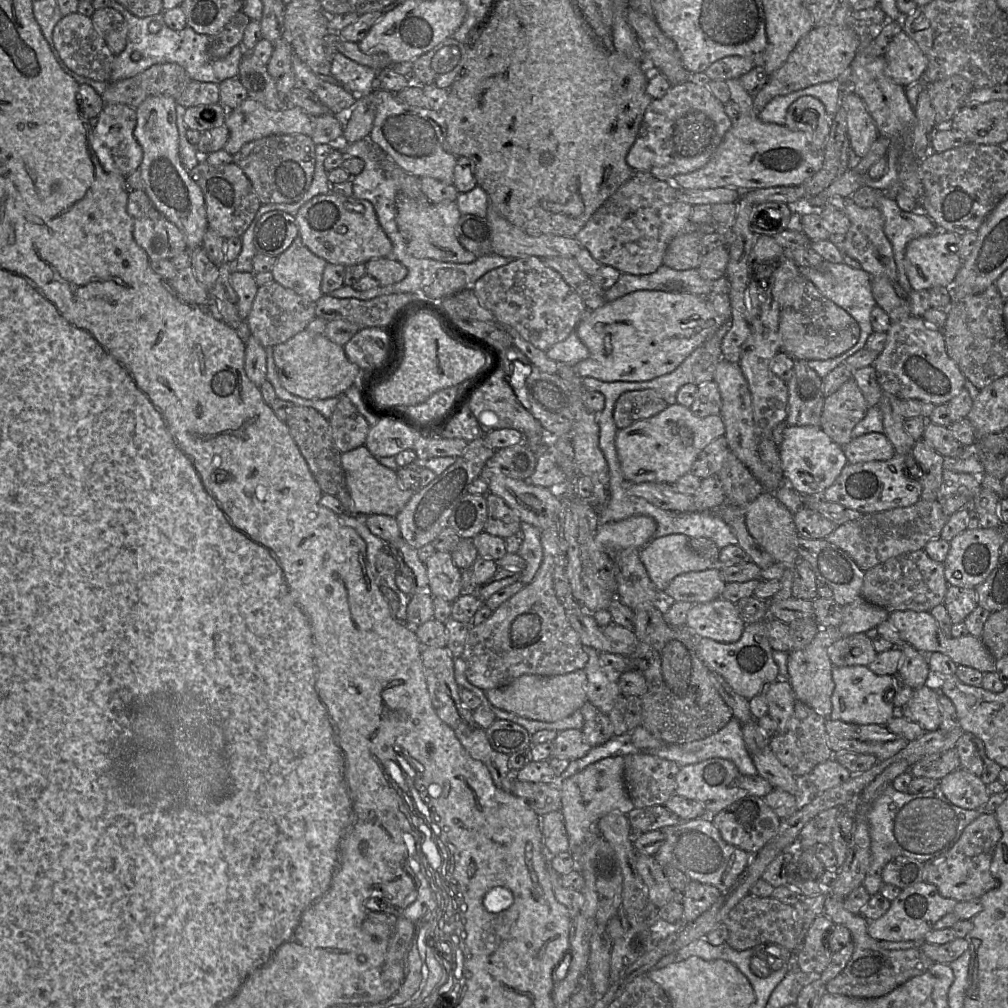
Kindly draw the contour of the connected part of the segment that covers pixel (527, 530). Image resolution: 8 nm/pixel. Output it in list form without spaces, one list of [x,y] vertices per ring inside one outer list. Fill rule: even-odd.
[[[521,522],[520,530],[523,541],[517,554],[526,561],[526,567],[521,571],[519,581],[527,585],[535,577],[543,559],[541,531],[526,522]]]

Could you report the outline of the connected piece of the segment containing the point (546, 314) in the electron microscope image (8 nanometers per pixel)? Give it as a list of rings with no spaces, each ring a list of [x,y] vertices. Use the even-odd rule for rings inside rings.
[[[536,256],[516,258],[507,265],[488,271],[475,282],[472,290],[481,305],[494,314],[499,325],[508,325],[516,329],[525,340],[544,352],[564,341],[575,331],[588,311],[582,298],[565,282],[563,277]]]

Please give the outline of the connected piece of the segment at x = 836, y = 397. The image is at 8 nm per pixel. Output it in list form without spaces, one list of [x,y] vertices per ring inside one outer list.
[[[851,378],[836,392],[825,397],[820,427],[843,447],[852,440],[852,430],[864,418],[868,408],[861,390]]]

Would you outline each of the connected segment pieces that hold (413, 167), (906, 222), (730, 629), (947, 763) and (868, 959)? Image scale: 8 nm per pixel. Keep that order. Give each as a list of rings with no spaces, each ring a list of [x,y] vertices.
[[[376,87],[376,115],[368,139],[382,152],[392,158],[404,171],[419,178],[432,177],[453,185],[457,157],[443,147],[447,125],[440,112],[426,106],[414,107],[402,103],[396,94]]]
[[[876,190],[876,207],[884,217],[884,233],[892,245],[898,274],[897,281],[910,294],[913,289],[904,264],[906,247],[911,240],[932,235],[939,229],[923,211],[903,211],[896,200],[885,195],[882,190]]]
[[[718,597],[693,604],[686,617],[687,627],[696,637],[710,638],[717,642],[736,642],[744,629],[734,603]]]
[[[953,748],[922,758],[910,766],[909,772],[913,777],[928,777],[939,781],[960,766],[959,755]]]
[[[828,893],[824,903],[824,914],[834,924],[844,925],[851,933],[854,950],[845,968],[826,985],[826,992],[857,998],[876,998],[890,993],[914,976],[926,972],[933,964],[918,947],[887,950],[867,932],[868,920],[862,914],[853,914],[845,909],[844,900]]]

